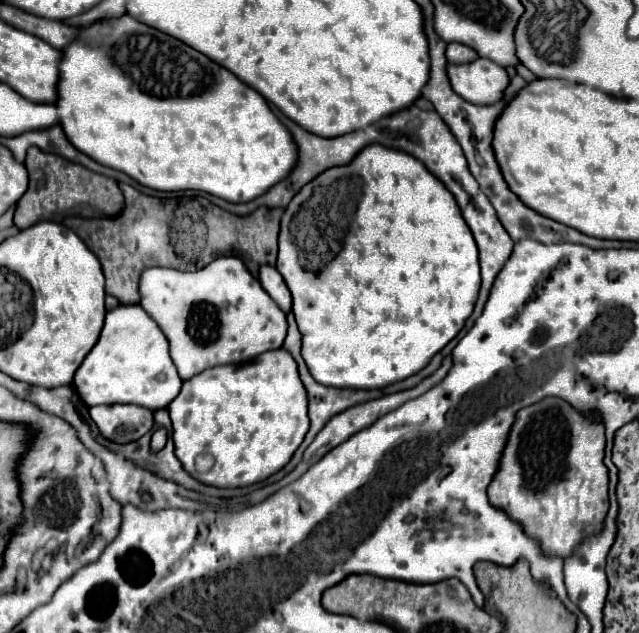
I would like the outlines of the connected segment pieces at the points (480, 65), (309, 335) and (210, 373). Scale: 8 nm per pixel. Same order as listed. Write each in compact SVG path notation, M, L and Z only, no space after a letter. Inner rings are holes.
M476 58L476 62L470 62L468 66L448 64L446 70L452 90L468 102L494 104L502 98L504 88L508 86L506 68L488 58Z
M370 144L356 154L356 158L346 166L336 166L324 170L290 200L282 214L280 228L280 252L276 268L286 280L292 292L292 312L296 316L298 328L302 332L302 356L308 362L312 376L326 386L334 388L382 388L392 382L404 380L416 372L420 372L436 352L440 352L462 328L466 318L474 310L474 302L478 298L480 288L480 268L478 268L478 248L474 236L470 234L468 224L464 222L452 192L444 188L444 184L432 176L426 166L412 158L406 152L390 150L380 144Z
M284 348L260 354L254 362L214 366L212 370L204 370L204 374L196 374L196 378L184 382L180 394L168 406L168 412L172 418L172 438L178 460L196 480L216 488L240 488L266 480L288 464L310 426L308 394L300 382L296 360ZM203 462L212 462L211 468L201 468Z

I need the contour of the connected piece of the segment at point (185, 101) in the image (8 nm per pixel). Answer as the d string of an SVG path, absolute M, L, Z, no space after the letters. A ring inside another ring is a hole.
M124 14L120 18L98 20L98 22L92 22L90 26L82 26L78 32L78 38L74 38L62 50L64 50L64 58L60 58L60 86L56 86L56 92L58 92L56 108L60 110L60 126L66 134L66 138L72 142L72 146L76 146L76 150L84 150L84 154L88 154L92 160L128 174L142 186L162 190L162 192L202 190L202 192L208 192L208 194L218 196L228 202L250 202L250 200L258 198L260 194L264 194L270 186L274 186L276 182L286 178L298 160L296 144L292 142L290 132L286 130L284 124L280 124L280 120L276 120L276 116L270 112L266 100L256 90L252 90L250 86L244 86L244 82L240 82L232 72L218 66L216 62L212 62L210 58L200 54L198 50L186 46L184 42L180 42L156 28L150 28L150 26L138 22L136 18L132 18L128 14Z

